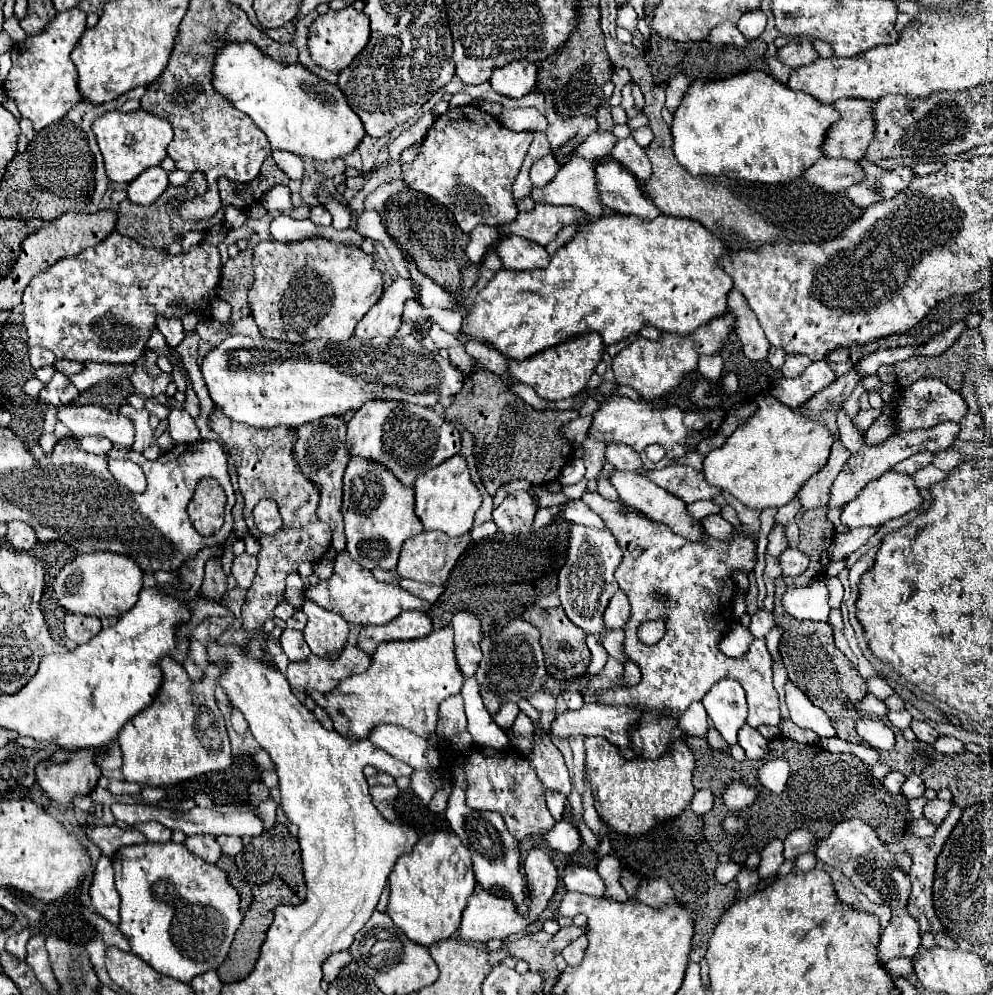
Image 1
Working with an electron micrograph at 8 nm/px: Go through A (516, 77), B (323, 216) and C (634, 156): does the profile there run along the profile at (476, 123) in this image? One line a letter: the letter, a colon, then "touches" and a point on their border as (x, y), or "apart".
A: apart
B: apart
C: apart

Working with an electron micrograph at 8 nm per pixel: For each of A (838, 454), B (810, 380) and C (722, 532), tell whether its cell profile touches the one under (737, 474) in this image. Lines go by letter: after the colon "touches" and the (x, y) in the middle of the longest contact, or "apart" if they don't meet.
A: touches (818, 470)
B: touches (781, 402)
C: apart

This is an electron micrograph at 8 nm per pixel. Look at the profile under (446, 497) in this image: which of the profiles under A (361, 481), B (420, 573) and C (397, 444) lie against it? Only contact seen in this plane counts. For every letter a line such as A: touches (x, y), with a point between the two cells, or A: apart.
A: touches (414, 512)
B: touches (446, 532)
C: touches (433, 467)

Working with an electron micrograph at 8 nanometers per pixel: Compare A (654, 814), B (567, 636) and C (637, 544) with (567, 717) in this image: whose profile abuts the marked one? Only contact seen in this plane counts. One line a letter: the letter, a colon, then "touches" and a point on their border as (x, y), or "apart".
A: touches (603, 738)
B: apart
C: touches (623, 706)

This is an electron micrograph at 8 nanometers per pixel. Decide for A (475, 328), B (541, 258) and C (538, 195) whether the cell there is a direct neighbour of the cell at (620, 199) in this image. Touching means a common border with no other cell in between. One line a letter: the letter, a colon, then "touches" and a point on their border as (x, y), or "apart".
A: touches (634, 215)
B: apart
C: touches (596, 189)

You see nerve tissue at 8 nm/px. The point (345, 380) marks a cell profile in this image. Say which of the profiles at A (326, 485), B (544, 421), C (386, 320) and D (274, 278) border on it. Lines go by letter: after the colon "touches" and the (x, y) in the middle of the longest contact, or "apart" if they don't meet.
A: touches (316, 418)
B: touches (461, 386)
C: touches (372, 338)
D: touches (306, 341)

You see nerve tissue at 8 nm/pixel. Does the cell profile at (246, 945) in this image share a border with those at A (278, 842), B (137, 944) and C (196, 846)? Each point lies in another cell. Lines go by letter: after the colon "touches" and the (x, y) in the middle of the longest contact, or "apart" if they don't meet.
A: touches (285, 884)
B: touches (232, 941)
C: apart

